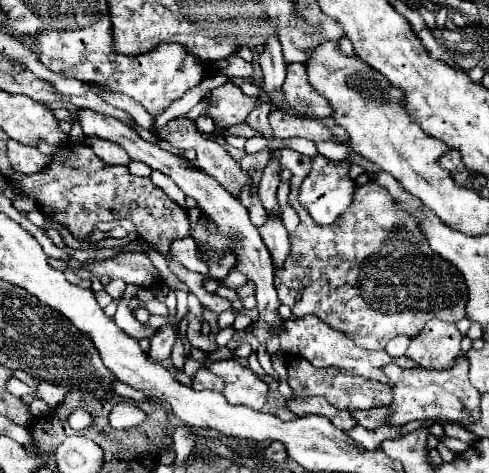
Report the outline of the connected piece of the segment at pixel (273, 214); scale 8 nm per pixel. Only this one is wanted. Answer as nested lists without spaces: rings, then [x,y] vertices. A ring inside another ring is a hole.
[[[270,159],[268,167],[264,169],[260,187],[258,187],[258,197],[260,197],[262,207],[266,209],[270,219],[282,219],[282,209],[280,209],[280,205],[276,201],[276,189],[278,189],[278,183],[280,183],[278,173],[280,173],[278,163],[274,159]]]

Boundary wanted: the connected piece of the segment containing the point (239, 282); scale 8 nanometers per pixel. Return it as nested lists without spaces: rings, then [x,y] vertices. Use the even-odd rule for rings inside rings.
[[[232,269],[232,271],[230,271],[230,277],[226,277],[226,279],[222,281],[222,285],[230,287],[230,289],[238,289],[238,287],[242,287],[246,281],[248,281],[248,279],[246,279],[238,269]]]

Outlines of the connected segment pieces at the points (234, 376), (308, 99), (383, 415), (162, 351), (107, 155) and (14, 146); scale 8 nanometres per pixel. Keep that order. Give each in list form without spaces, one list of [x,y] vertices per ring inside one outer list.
[[[230,357],[214,361],[208,369],[226,381],[224,397],[230,405],[246,405],[262,411],[268,395],[268,385],[258,375],[254,375],[254,371],[246,367],[244,361]]]
[[[302,63],[288,65],[288,75],[282,89],[286,93],[288,107],[302,107],[302,115],[308,115],[308,117],[332,115],[330,103],[310,85],[306,65]]]
[[[374,407],[370,411],[352,411],[354,419],[358,421],[358,425],[362,425],[364,429],[376,429],[388,423],[392,411],[390,407]]]
[[[172,325],[160,327],[158,333],[150,339],[150,351],[148,351],[148,355],[154,361],[168,359],[170,351],[172,351],[172,345],[174,345],[174,339],[176,339],[176,329]]]
[[[86,137],[84,143],[108,165],[128,165],[130,157],[126,155],[126,151],[122,151],[122,147],[118,147],[116,143],[106,143],[106,139],[90,139]]]
[[[12,139],[8,141],[8,159],[10,159],[14,171],[18,171],[22,175],[38,173],[50,163],[50,157],[42,155],[36,147],[26,147],[22,143],[14,143]]]

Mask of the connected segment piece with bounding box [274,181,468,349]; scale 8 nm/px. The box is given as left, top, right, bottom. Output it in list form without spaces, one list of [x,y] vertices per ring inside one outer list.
[[[376,181],[356,187],[350,211],[330,227],[318,227],[314,219],[302,211],[298,231],[292,235],[292,247],[292,255],[288,255],[282,269],[276,269],[274,277],[280,303],[288,305],[296,317],[308,313],[318,315],[332,329],[346,331],[360,347],[384,349],[396,335],[416,337],[432,317],[446,323],[456,323],[466,317],[468,289],[464,277],[452,263],[430,249],[418,223],[406,211],[396,209],[388,189]]]

